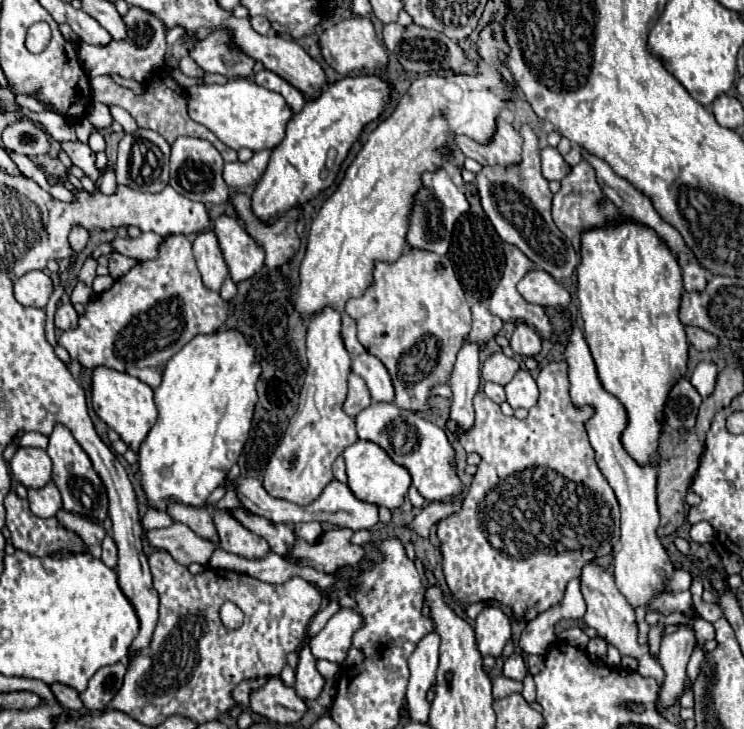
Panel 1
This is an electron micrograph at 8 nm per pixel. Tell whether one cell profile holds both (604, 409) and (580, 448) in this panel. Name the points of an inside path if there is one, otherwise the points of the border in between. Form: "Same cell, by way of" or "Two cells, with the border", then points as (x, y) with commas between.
Two cells, with the border (575, 405), (576, 407), (592, 407), (593, 409), (592, 418), (586, 423), (586, 427), (591, 446), (595, 449), (597, 464), (600, 468)

